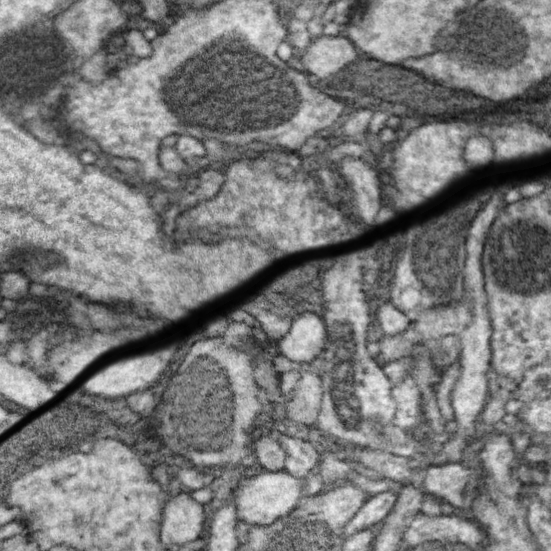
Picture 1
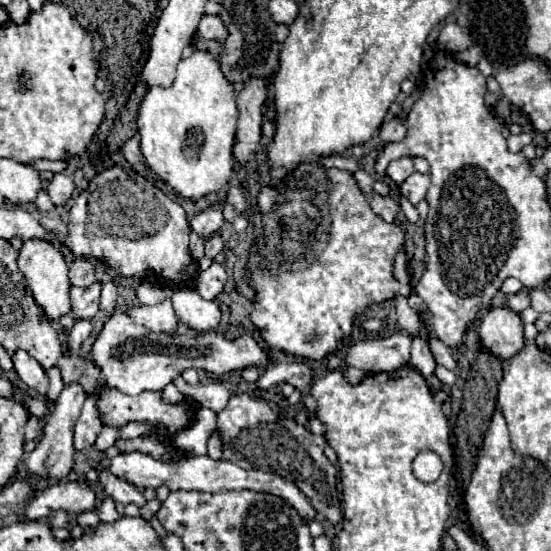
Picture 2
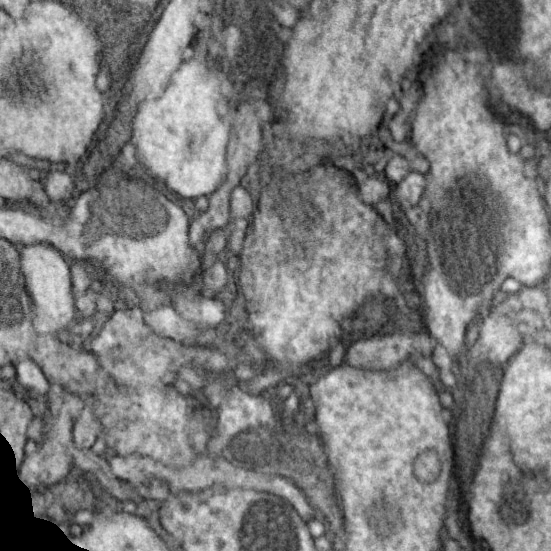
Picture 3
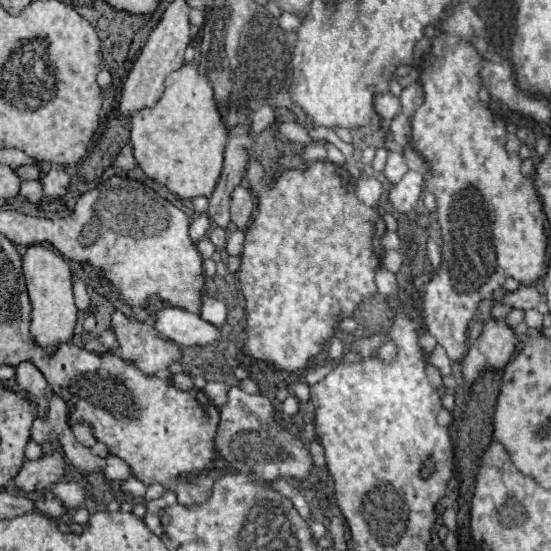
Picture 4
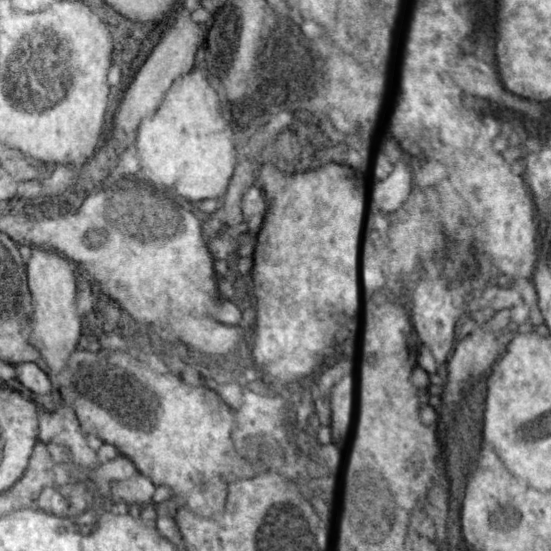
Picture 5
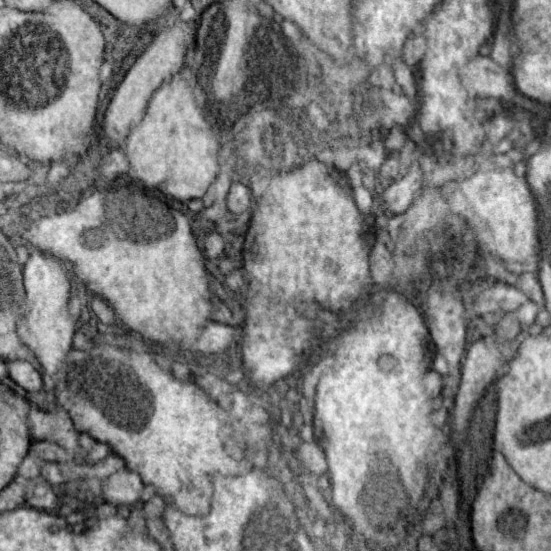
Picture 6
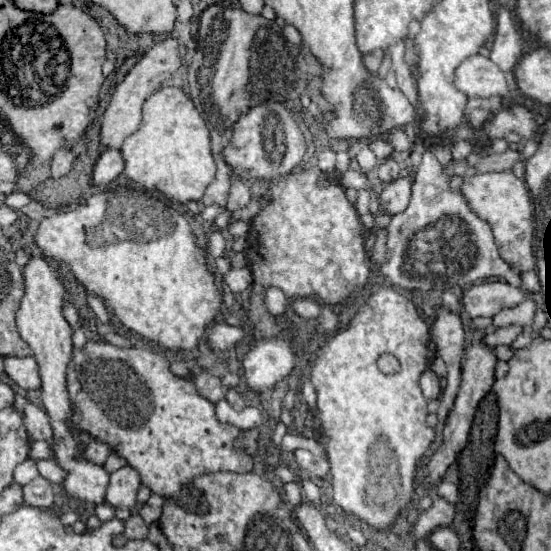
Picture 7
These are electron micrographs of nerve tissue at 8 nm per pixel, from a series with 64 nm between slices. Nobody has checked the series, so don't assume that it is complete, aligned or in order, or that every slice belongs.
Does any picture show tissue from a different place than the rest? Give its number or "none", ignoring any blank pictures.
none

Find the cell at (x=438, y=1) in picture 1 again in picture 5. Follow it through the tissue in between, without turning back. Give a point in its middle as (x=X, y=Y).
(x=543, y=410)

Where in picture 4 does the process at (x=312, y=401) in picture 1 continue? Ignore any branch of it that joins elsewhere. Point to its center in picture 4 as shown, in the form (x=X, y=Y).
(x=187, y=329)

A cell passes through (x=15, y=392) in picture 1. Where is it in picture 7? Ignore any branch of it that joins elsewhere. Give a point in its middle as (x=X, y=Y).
(x=122, y=119)

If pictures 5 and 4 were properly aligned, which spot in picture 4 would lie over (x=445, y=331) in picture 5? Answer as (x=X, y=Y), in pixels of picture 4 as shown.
(x=458, y=333)

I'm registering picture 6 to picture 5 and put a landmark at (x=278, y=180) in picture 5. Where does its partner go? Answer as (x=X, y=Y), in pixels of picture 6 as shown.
(x=263, y=178)

